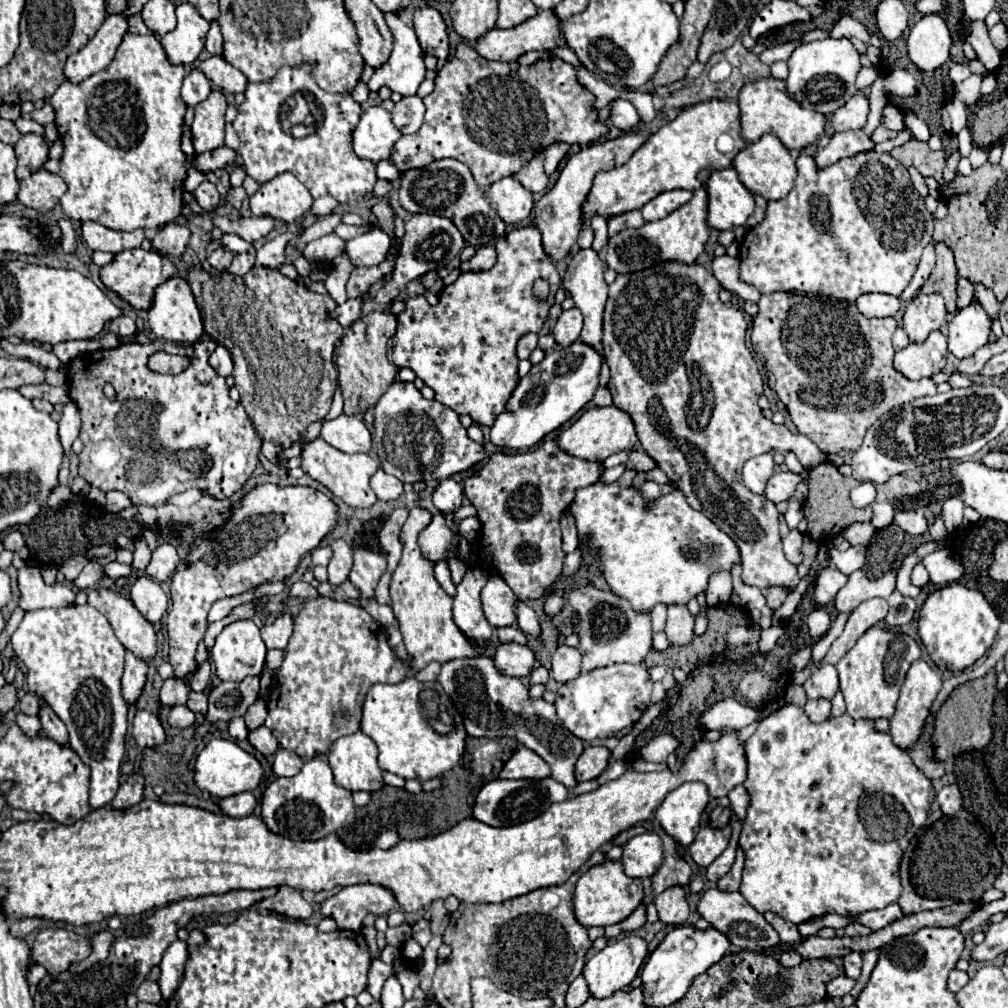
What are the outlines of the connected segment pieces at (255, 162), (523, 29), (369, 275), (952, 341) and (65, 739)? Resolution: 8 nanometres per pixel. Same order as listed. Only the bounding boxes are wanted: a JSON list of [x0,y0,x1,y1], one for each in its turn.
[[233,64,377,204],[475,10,561,62],[346,246,397,299],[949,300,991,358],[39,704,69,746]]

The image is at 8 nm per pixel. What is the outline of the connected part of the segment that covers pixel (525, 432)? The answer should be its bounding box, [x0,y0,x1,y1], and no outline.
[491,340,603,448]

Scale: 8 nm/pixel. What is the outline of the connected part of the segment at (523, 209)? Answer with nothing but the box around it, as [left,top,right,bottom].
[487,178,533,224]

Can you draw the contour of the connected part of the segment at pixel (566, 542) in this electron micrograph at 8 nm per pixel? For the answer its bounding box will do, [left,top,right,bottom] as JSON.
[560,512,579,553]

